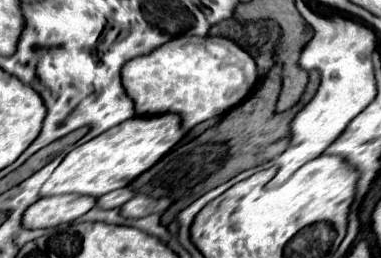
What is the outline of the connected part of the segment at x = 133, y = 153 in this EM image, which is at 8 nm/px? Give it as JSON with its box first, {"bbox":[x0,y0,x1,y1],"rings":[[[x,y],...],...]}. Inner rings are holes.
{"bbox":[39,115,185,197],"rings":[[[177,115],[127,119],[67,153],[59,167],[53,171],[53,175],[45,181],[39,195],[53,197],[75,193],[87,197],[101,197],[109,191],[127,187],[135,177],[153,167],[177,141],[181,141],[183,135],[185,131],[181,129],[181,119]]]}

